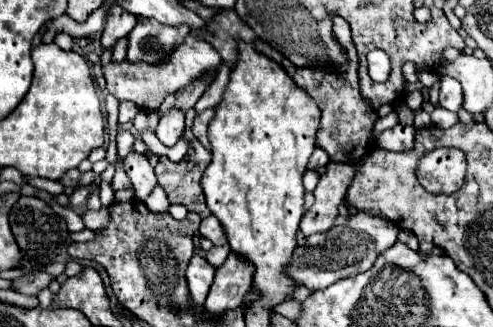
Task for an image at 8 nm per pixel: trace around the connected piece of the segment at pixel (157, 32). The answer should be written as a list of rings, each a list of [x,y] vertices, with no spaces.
[[[153,18],[139,22],[129,34],[127,60],[137,62],[161,62],[169,56],[175,44],[189,34],[189,26],[165,26]]]

